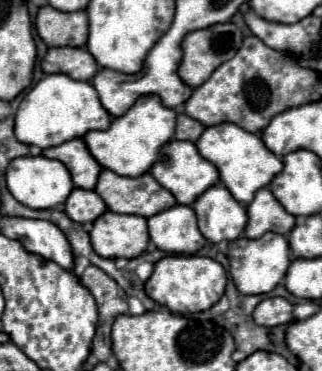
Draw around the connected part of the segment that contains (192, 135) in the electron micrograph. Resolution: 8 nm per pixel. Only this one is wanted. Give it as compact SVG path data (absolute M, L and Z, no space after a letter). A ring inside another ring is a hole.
M180 113L176 117L176 133L174 133L174 139L184 139L184 141L196 141L204 131L204 125L184 113Z

